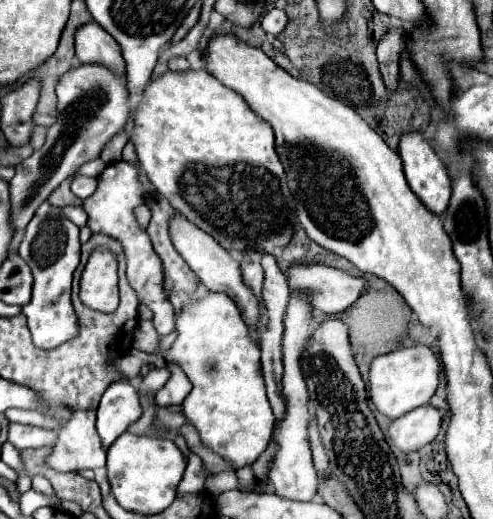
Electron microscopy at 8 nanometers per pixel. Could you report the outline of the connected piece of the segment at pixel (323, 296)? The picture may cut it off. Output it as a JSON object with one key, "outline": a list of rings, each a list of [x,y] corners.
{"outline":[[[305,264],[305,266],[291,266],[287,270],[287,282],[293,292],[305,292],[309,296],[309,304],[313,304],[315,310],[325,314],[337,314],[347,310],[353,302],[357,302],[359,294],[365,292],[365,280],[355,278],[347,272],[341,272],[337,268],[329,268],[323,264]]]}

